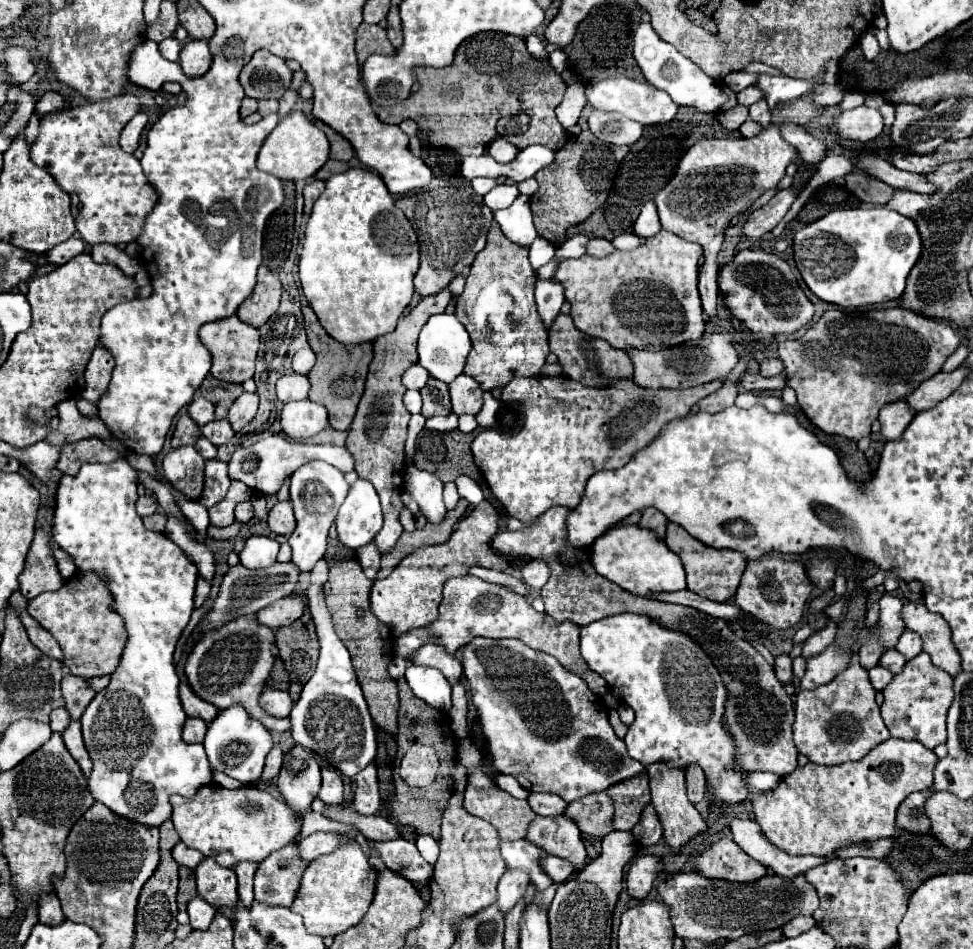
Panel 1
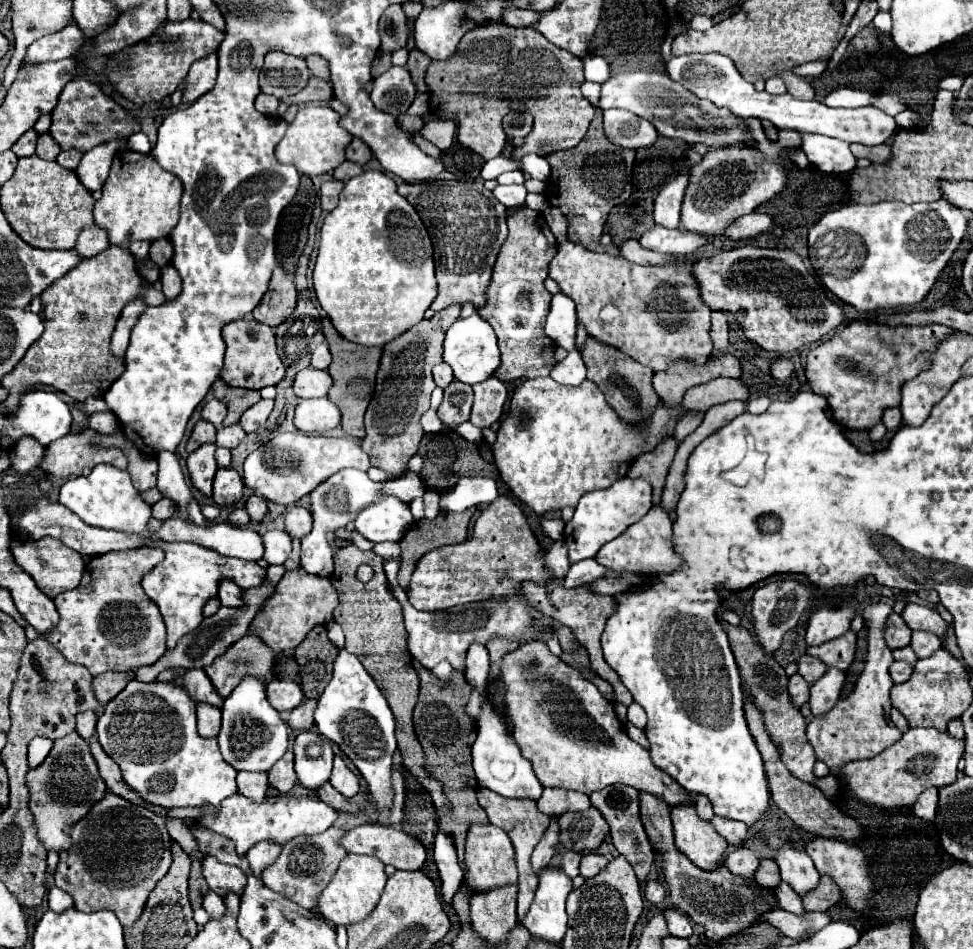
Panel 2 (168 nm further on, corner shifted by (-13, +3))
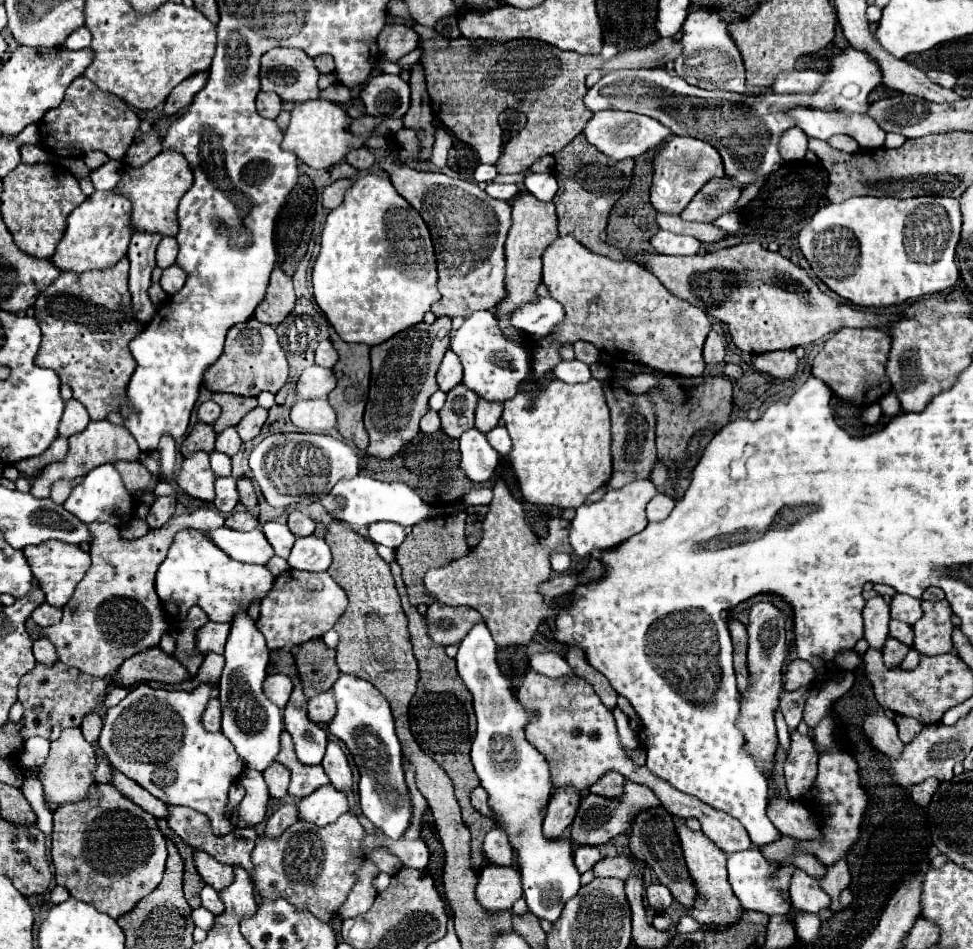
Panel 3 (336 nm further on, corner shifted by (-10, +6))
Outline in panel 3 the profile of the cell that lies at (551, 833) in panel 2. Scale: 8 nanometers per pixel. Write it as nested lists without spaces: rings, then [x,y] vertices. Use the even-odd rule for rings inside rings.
[[[566,787],[566,789],[556,789],[554,797],[548,803],[548,811],[544,817],[544,825],[542,825],[542,833],[548,839],[556,839],[562,837],[564,829],[572,823],[576,809],[580,803],[580,795],[576,789]]]

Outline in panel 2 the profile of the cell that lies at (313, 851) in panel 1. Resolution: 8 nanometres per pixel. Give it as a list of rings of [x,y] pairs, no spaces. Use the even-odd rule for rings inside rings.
[[[379,822],[349,830],[341,838],[341,844],[351,854],[375,856],[383,864],[391,864],[397,870],[421,870],[427,858],[425,848],[419,840]]]

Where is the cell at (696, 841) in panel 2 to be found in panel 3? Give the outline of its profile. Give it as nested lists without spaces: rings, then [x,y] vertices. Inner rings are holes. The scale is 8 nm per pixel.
[[[676,825],[680,843],[682,843],[682,851],[684,851],[684,859],[688,865],[688,871],[692,875],[692,879],[696,881],[696,907],[688,909],[688,915],[692,915],[696,921],[708,925],[708,927],[724,927],[730,925],[734,921],[740,919],[740,903],[736,899],[736,895],[732,893],[732,887],[728,883],[728,875],[726,875],[726,853],[720,851],[718,847],[714,847],[714,843],[702,833],[702,831],[692,831],[686,825]]]

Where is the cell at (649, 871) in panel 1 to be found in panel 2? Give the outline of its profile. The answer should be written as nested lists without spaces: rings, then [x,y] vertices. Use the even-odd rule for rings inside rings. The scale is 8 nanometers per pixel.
[[[647,882],[647,886],[645,886],[645,898],[649,900],[649,902],[653,902],[653,904],[659,904],[659,902],[663,902],[665,900],[665,888],[659,884],[659,882]]]

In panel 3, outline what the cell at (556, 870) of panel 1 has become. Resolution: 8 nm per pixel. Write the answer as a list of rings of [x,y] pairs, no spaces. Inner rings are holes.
[[[602,857],[596,867],[592,867],[594,877],[616,877],[616,879],[628,879],[632,871],[632,859],[630,857]]]

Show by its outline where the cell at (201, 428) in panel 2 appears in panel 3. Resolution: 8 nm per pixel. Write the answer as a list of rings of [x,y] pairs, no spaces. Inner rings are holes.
[[[196,423],[192,433],[184,439],[180,451],[184,457],[194,455],[196,451],[214,451],[214,441],[216,441],[216,433],[212,429],[212,425],[204,425],[204,423]]]

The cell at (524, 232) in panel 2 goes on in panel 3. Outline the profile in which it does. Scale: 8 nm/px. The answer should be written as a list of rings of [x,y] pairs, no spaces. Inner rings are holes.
[[[522,193],[516,197],[516,201],[512,203],[512,227],[508,231],[508,239],[506,239],[506,277],[504,277],[504,285],[506,285],[506,295],[504,299],[496,305],[496,321],[498,327],[504,335],[508,335],[508,339],[516,339],[516,343],[524,343],[524,347],[534,349],[534,343],[522,329],[516,329],[510,319],[512,313],[516,309],[520,309],[522,305],[538,299],[536,297],[536,289],[542,283],[542,253],[546,251],[546,247],[550,243],[554,243],[558,237],[558,219],[556,219],[556,207],[552,201],[544,203],[538,201],[534,195],[530,193]]]

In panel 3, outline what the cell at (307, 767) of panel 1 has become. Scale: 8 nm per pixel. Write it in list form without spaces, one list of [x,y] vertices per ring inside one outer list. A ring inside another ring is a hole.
[[[296,683],[292,697],[284,709],[284,725],[294,741],[294,751],[300,763],[320,765],[328,745],[328,733],[316,723],[308,721],[306,701],[308,699],[302,693],[302,685]]]

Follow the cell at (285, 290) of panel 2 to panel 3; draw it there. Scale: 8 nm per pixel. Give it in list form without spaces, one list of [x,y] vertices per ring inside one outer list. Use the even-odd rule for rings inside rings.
[[[276,265],[270,277],[270,285],[268,285],[268,293],[262,299],[262,303],[256,307],[254,317],[260,323],[266,325],[280,325],[288,313],[294,309],[294,287],[292,287],[292,279]]]

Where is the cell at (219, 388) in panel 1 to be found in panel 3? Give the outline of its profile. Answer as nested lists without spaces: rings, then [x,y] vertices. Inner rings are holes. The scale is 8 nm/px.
[[[212,393],[212,401],[222,407],[220,419],[214,423],[214,431],[222,433],[230,425],[238,425],[240,419],[258,405],[256,397],[238,397],[232,393]]]

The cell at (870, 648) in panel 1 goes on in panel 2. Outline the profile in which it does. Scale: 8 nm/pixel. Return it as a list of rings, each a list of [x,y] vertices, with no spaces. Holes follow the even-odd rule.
[[[891,612],[891,616],[887,618],[887,626],[885,626],[885,640],[887,640],[887,646],[889,646],[891,650],[909,646],[911,634],[913,634],[913,630],[903,622],[903,618],[901,618],[899,614]]]

